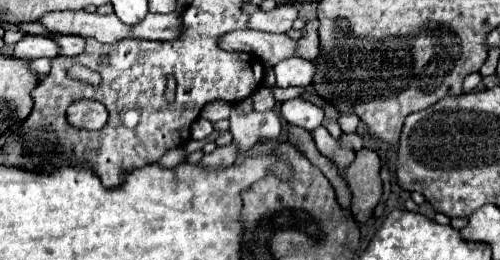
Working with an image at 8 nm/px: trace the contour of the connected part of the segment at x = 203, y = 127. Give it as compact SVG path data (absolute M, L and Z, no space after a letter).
M199 118L193 126L191 126L191 138L193 140L205 140L209 134L213 132L213 124L209 120Z

